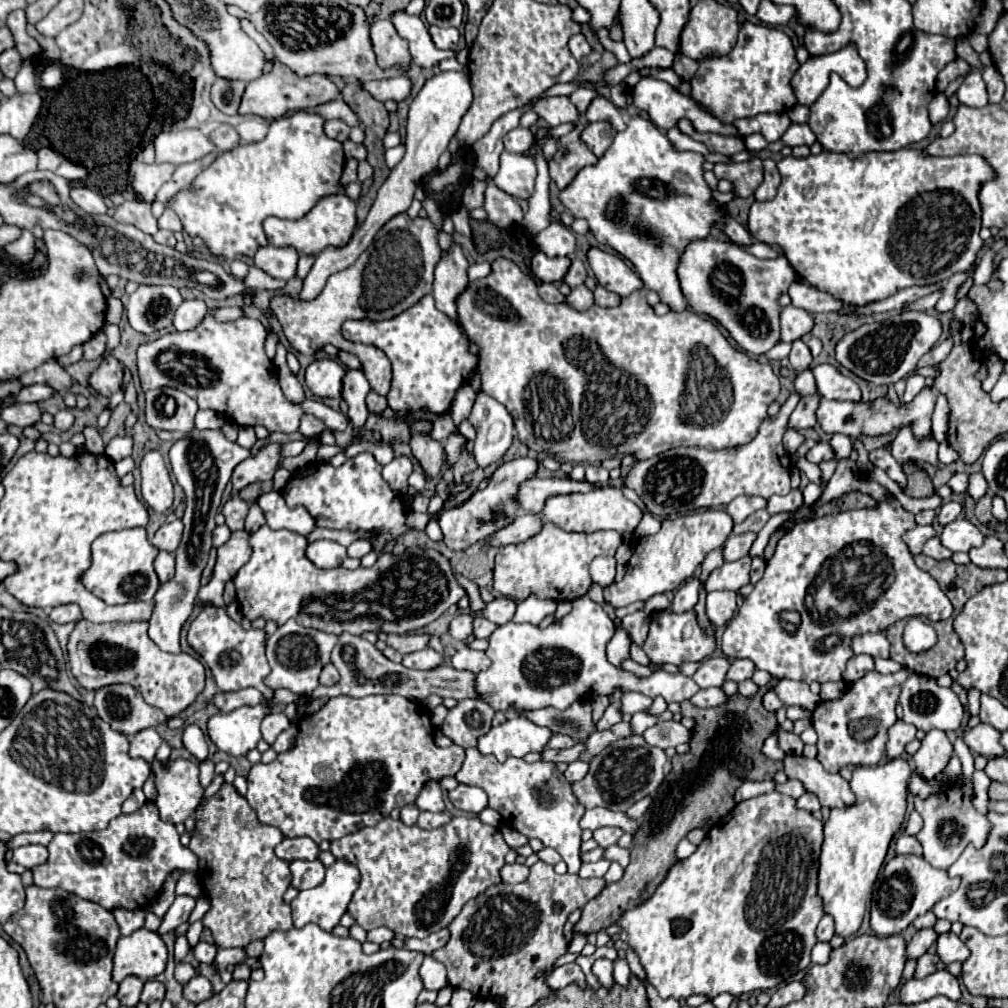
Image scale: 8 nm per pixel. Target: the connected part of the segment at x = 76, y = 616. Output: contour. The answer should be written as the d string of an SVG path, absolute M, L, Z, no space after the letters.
M63 604L63 606L55 606L49 612L49 620L55 624L67 624L67 622L79 622L81 610L77 604Z

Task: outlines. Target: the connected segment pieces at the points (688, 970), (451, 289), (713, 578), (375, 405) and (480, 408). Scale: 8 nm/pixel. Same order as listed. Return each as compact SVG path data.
M779 792L761 794L757 798L739 802L725 818L721 818L711 828L711 834L707 832L705 840L699 844L695 854L691 854L685 860L679 860L669 870L669 874L665 876L665 880L659 884L659 888L655 890L655 894L649 900L623 912L623 916L617 922L621 926L619 936L631 948L637 950L637 954L641 958L641 966L645 968L645 974L647 974L647 982L657 988L661 998L677 998L679 1000L679 998L689 998L691 994L705 994L709 998L715 998L721 992L741 996L741 994L755 992L755 990L771 990L771 988L787 982L787 978L795 976L797 972L807 970L811 964L811 950L817 944L815 928L817 928L819 920L823 918L821 898L817 896L817 868L819 868L821 842L823 842L823 824L817 818L813 818L809 812L795 808L795 800L791 796L785 796Z
M455 244L449 254L441 256L435 268L435 284L433 284L435 306L457 324L459 324L459 316L455 310L455 298L459 298L459 294L463 294L463 290L467 288L469 282L467 268L469 262L463 256L459 244Z
M745 556L735 562L725 562L723 566L715 568L709 578L705 580L705 590L731 590L737 592L745 584L749 584L749 570L751 570L751 556Z
M373 390L367 394L367 408L369 408L369 412L375 412L375 414L379 414L379 412L383 412L385 408L387 408L387 398L385 396L379 396L379 394L375 394Z
M477 368L471 376L471 386L475 390L475 404L469 414L469 422L477 430L477 438L473 440L473 458L477 468L485 470L491 464L499 462L507 448L513 442L513 418L507 408L489 394L483 394L481 379Z

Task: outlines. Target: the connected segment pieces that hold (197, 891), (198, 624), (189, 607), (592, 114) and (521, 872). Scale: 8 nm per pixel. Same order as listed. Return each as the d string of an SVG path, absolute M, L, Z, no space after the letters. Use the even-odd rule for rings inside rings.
M187 872L187 874L181 874L177 886L175 886L175 894L177 896L193 896L193 898L199 898L201 896L201 886L199 886L199 878L195 872Z
M203 608L199 616L191 622L187 632L189 646L203 656L209 666L219 690L237 692L243 688L257 688L263 694L263 702L271 702L273 690L265 686L265 676L271 672L265 658L265 632L263 630L243 630L239 622L233 622L223 608Z
M191 430L189 434L181 436L169 452L171 468L179 486L185 492L187 508L183 516L185 532L183 532L179 548L175 550L175 576L171 578L171 582L165 582L159 586L153 598L155 610L149 618L149 638L163 652L171 652L171 654L181 652L181 646L179 646L181 626L191 616L195 600L197 600L201 574L207 566L209 552L211 552L211 532L217 526L215 514L221 504L221 494L231 478L233 468L249 456L251 456L249 450L241 448L235 442L229 442L221 430Z
M603 96L595 98L595 100L589 104L585 118L587 118L589 122L605 120L605 122L609 122L617 132L625 130L625 120L623 120L621 112L619 112L607 98L603 98Z
M517 862L505 864L499 872L501 872L501 880L507 884L519 884L529 876L529 868L525 864L517 864Z

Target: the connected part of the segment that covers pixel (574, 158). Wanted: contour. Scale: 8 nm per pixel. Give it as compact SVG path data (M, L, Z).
M579 122L575 130L557 140L557 152L549 160L549 176L559 190L567 188L581 168L597 162L595 154L579 138L581 126L585 126L585 122Z

